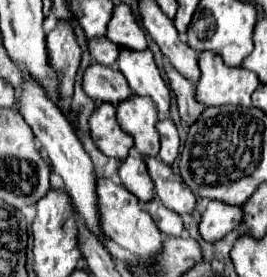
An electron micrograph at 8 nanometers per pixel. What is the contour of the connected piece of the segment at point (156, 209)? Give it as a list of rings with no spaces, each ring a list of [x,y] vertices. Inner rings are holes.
[[[152,199],[150,203],[144,203],[144,209],[152,215],[152,219],[156,221],[156,225],[160,227],[160,231],[164,235],[170,235],[170,237],[180,237],[184,233],[184,221],[180,215],[176,215],[174,211],[166,209],[160,199]]]

